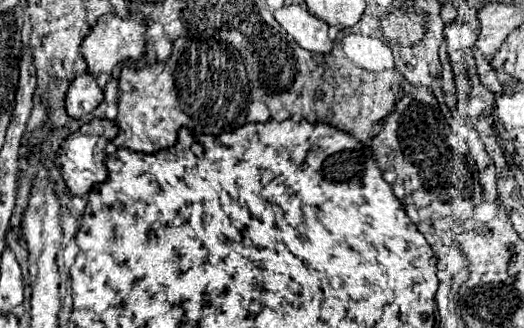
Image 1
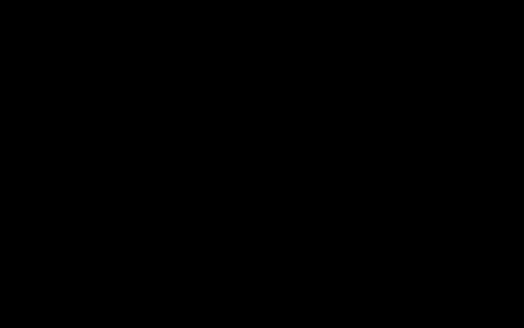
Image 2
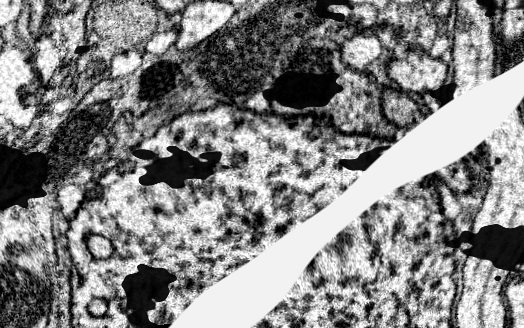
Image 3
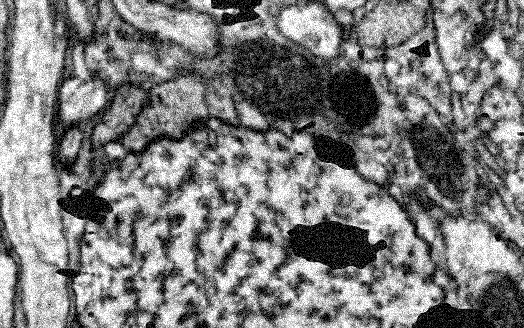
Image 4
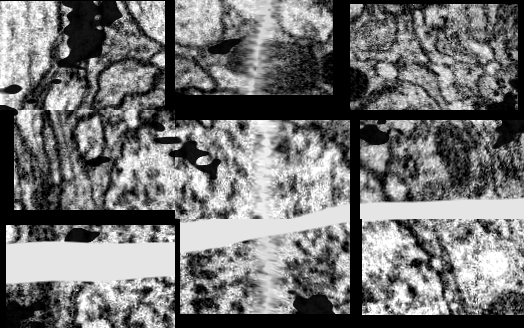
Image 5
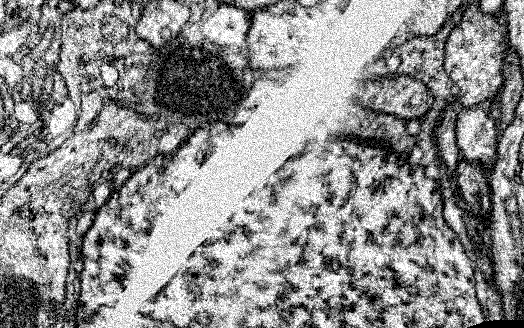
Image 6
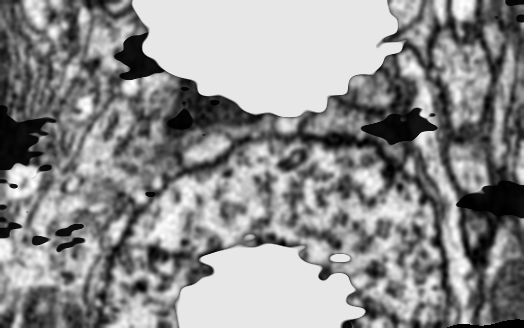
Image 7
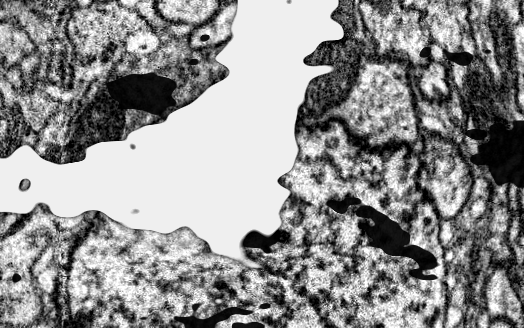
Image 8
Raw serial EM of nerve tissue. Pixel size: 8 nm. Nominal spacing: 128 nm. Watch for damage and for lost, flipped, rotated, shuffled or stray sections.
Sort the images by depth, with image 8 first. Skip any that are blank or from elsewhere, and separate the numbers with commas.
8, 1, 3, 4, 5, 6, 7

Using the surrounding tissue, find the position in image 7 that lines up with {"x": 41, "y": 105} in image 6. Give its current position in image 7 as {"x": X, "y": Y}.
{"x": 52, "y": 106}

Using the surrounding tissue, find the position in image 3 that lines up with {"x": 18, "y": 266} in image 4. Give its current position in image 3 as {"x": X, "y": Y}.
{"x": 511, "y": 277}

